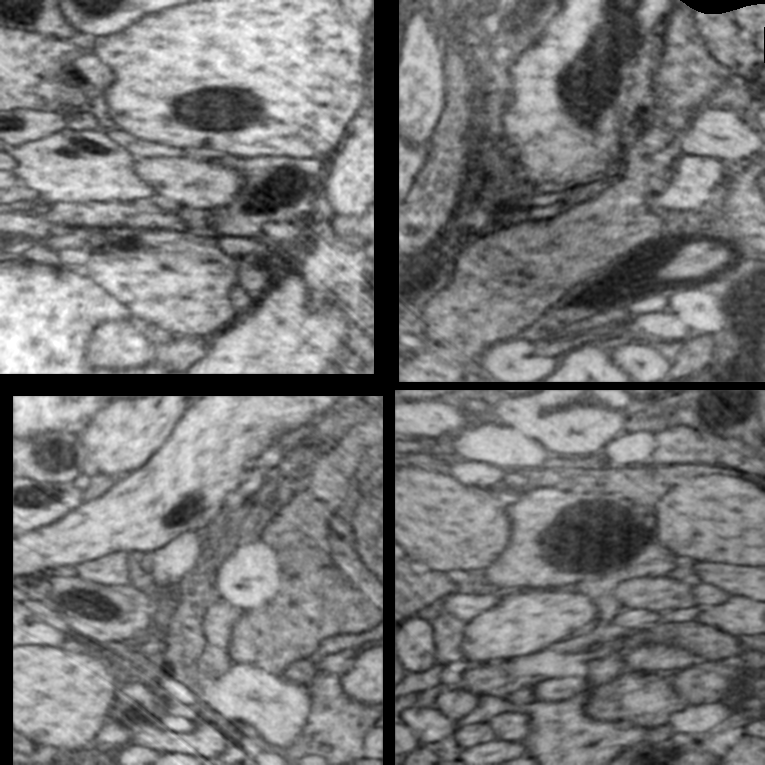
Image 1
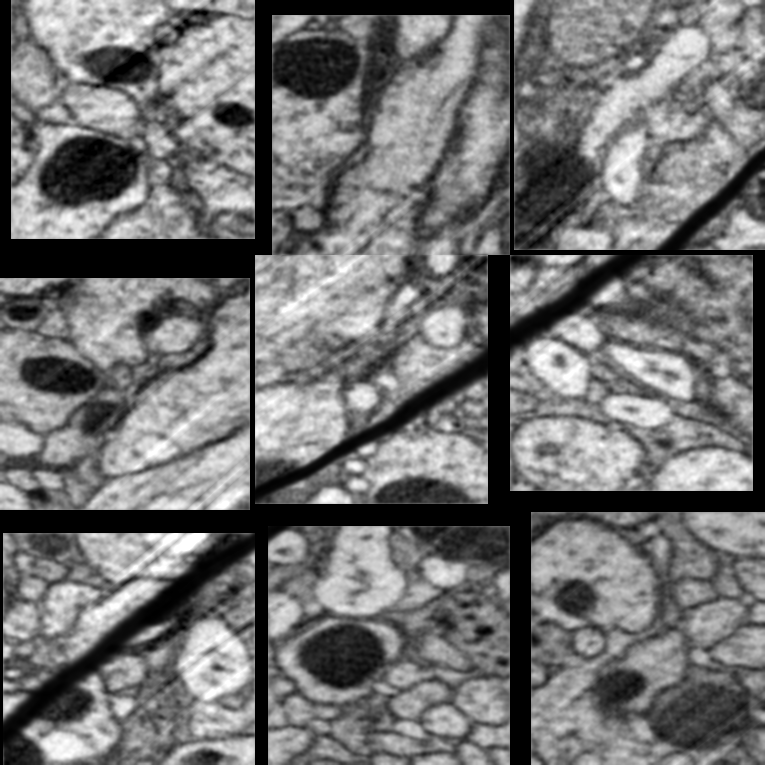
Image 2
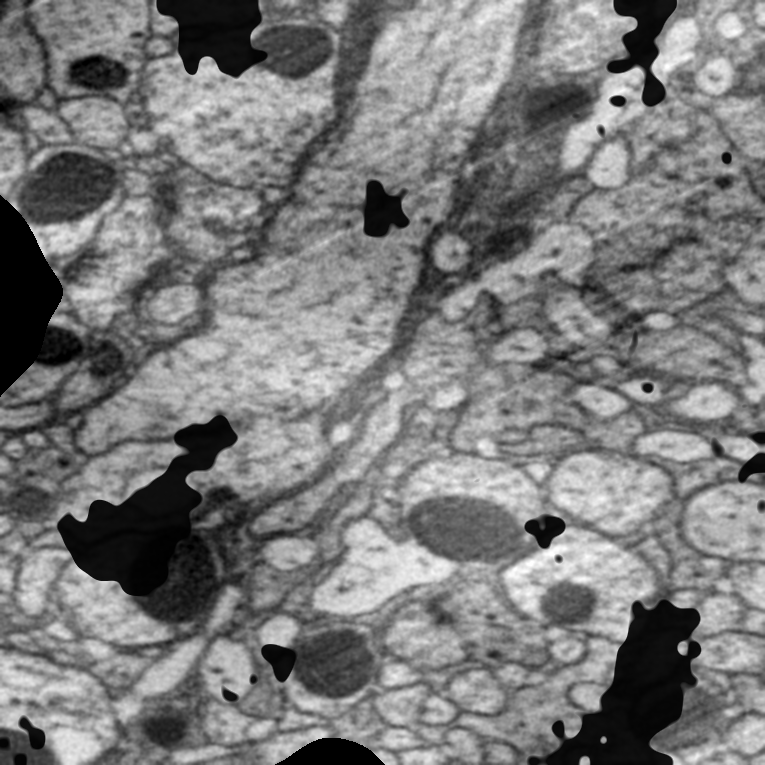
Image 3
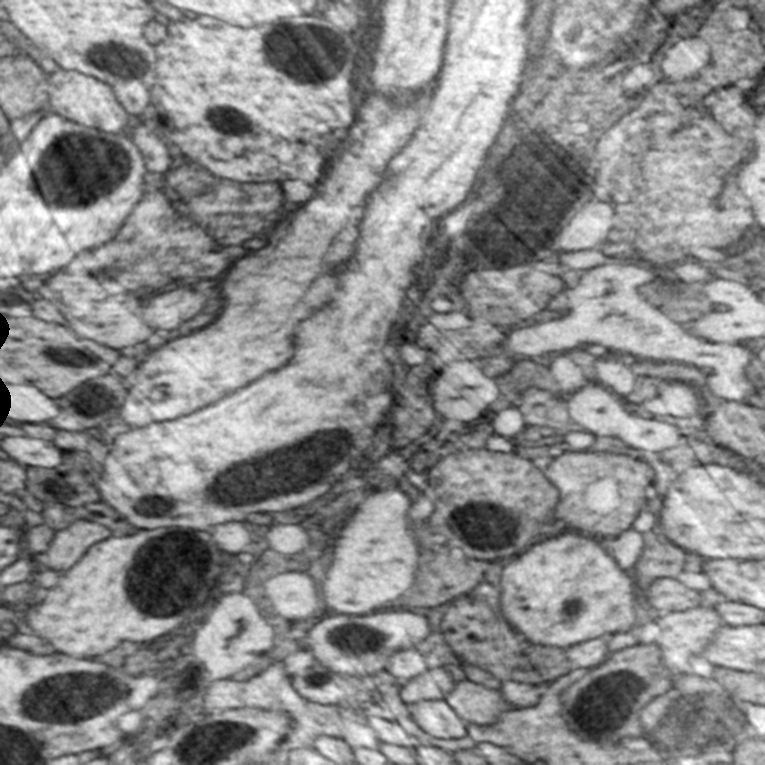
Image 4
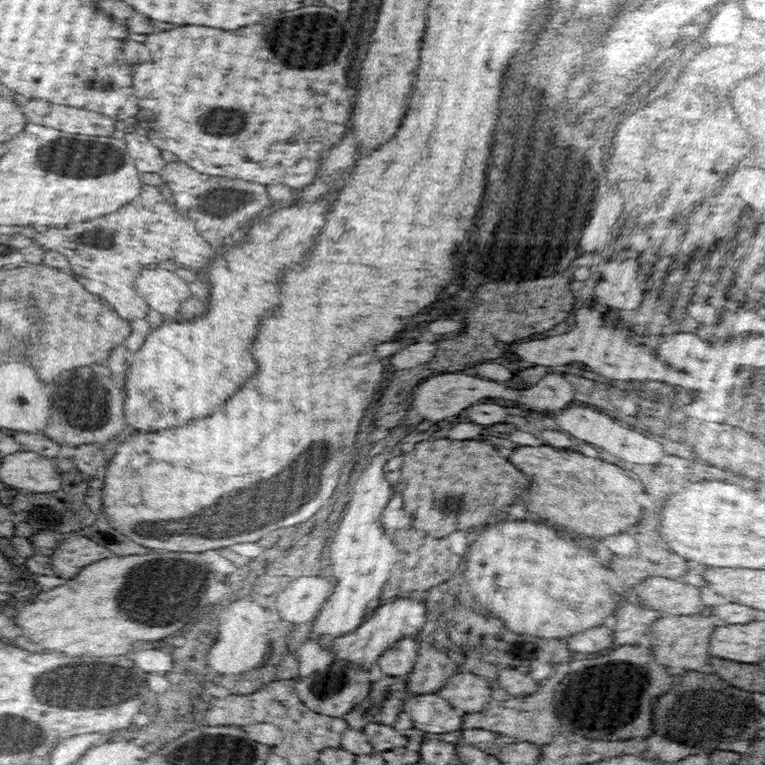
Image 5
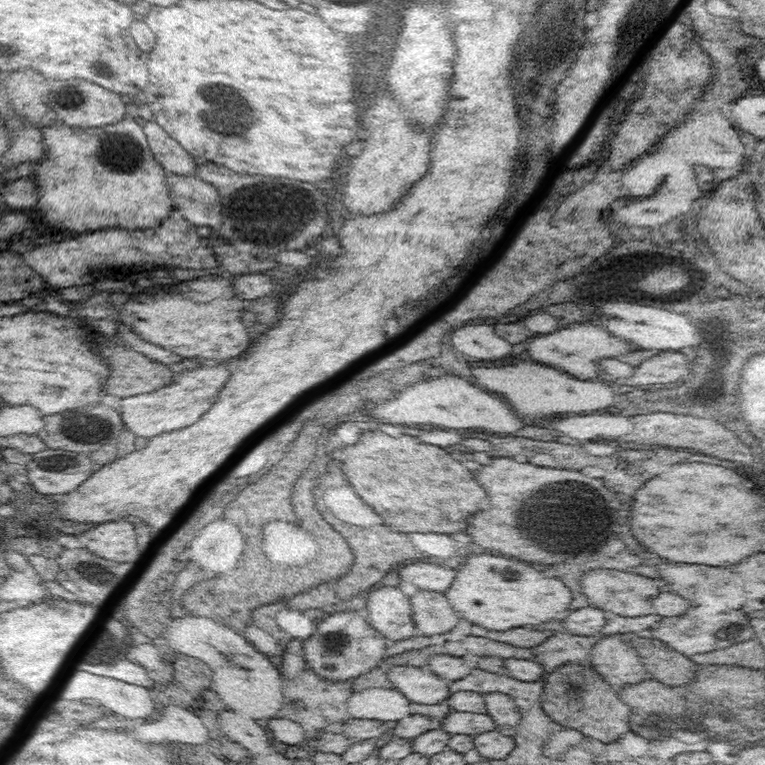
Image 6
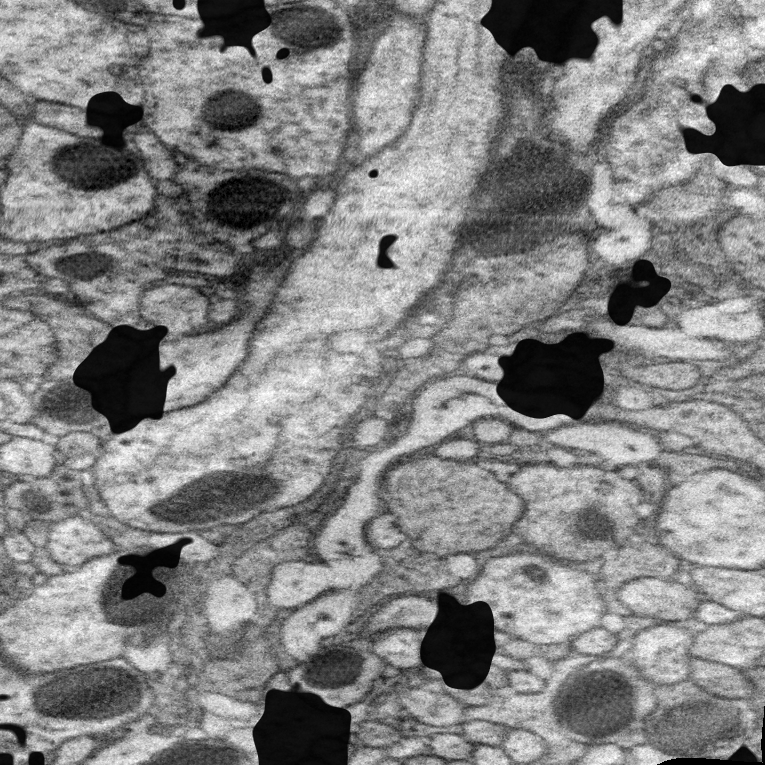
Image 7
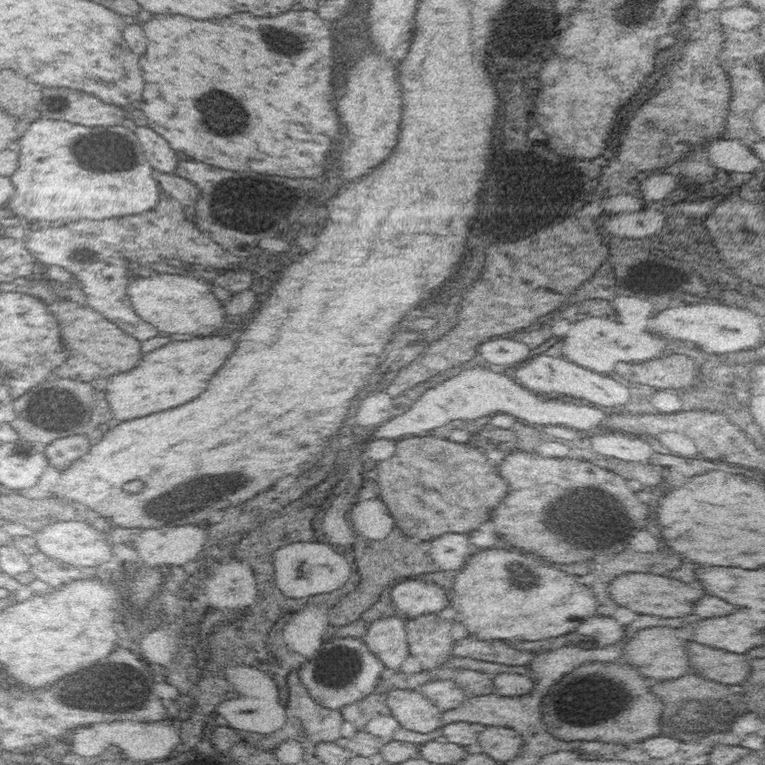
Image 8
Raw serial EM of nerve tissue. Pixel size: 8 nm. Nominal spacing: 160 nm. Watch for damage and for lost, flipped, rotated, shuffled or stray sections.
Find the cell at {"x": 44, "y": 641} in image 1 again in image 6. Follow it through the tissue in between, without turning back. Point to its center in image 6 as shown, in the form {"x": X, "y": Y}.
{"x": 24, "y": 585}

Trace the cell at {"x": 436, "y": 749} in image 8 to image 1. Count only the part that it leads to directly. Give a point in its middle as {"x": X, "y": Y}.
{"x": 489, "y": 754}

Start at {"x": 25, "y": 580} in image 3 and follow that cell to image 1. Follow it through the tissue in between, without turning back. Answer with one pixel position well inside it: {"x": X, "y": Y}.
{"x": 110, "y": 570}

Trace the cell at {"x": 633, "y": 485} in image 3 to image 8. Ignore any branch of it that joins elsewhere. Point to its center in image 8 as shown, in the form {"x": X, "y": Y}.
{"x": 570, "y": 509}

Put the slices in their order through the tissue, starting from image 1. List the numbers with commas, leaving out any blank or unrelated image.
1, 6, 8, 7, 5, 4, 2, 3

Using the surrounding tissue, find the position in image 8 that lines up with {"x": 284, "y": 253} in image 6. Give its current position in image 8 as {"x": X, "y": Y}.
{"x": 270, "y": 239}

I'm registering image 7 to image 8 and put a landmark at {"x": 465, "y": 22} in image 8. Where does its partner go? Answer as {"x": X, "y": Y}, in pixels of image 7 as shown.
{"x": 477, "y": 31}

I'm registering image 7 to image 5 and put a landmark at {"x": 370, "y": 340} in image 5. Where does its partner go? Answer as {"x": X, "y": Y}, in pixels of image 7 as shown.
{"x": 378, "y": 329}

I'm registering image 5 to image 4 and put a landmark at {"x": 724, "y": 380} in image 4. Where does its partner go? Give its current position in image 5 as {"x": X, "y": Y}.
{"x": 713, "y": 405}

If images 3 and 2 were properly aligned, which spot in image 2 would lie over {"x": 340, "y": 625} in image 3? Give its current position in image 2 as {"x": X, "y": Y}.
{"x": 341, "y": 625}

